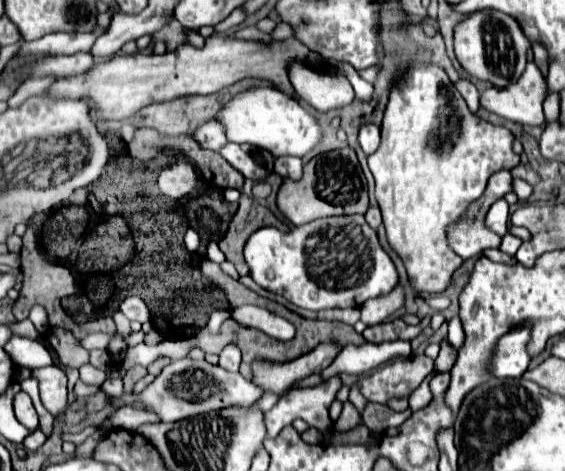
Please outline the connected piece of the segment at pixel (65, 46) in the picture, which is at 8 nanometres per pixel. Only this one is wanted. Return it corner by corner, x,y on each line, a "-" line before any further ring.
100,25
92,29
92,33
48,33
36,41
28,41
22,45
18,55
72,55
78,51
90,51
94,45
94,39
102,35
106,29

